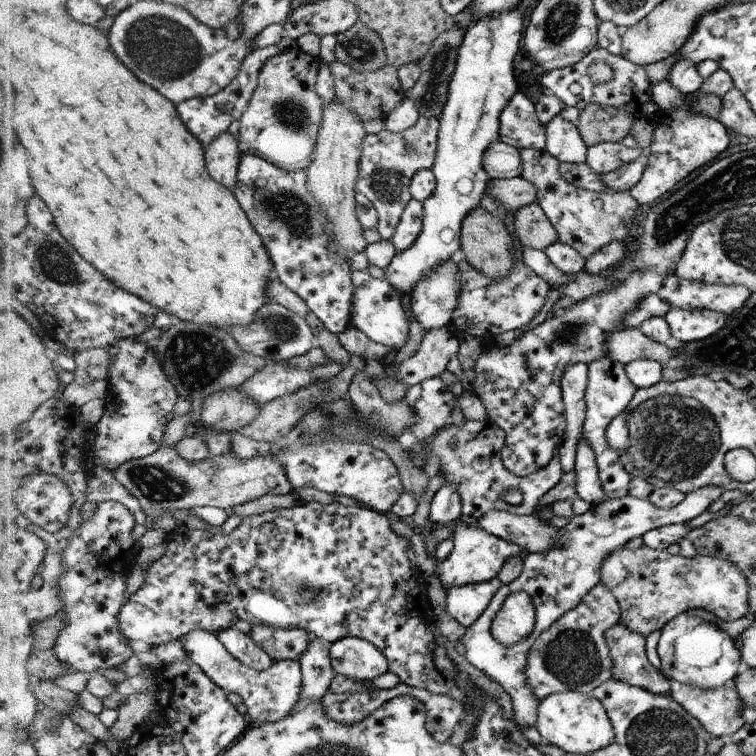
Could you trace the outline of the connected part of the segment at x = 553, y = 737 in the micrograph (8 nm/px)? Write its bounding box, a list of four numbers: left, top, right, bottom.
[536,690,615,754]

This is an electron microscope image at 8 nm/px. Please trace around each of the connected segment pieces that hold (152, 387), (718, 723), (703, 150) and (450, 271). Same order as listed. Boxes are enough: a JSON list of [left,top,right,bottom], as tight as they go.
[[94,336,182,470],[670,681,747,738],[629,68,734,207],[408,259,461,332]]

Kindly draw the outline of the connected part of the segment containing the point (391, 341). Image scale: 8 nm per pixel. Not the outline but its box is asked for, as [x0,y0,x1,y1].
[351,270,408,351]

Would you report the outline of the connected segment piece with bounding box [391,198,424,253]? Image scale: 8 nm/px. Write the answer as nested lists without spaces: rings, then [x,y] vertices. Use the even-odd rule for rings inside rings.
[[[413,198],[411,202],[407,204],[407,208],[403,212],[402,222],[391,238],[397,253],[402,252],[402,250],[408,250],[408,248],[414,244],[414,240],[418,238],[422,230],[423,216],[423,202]]]

